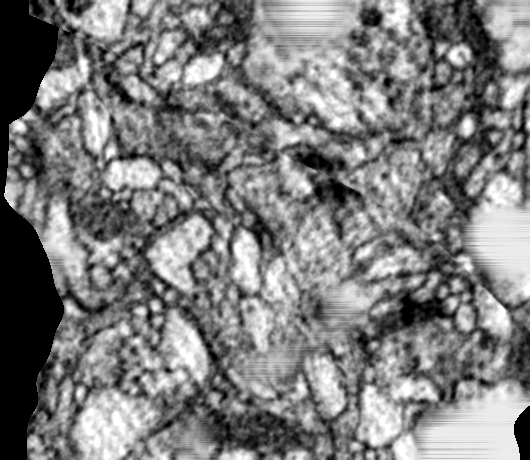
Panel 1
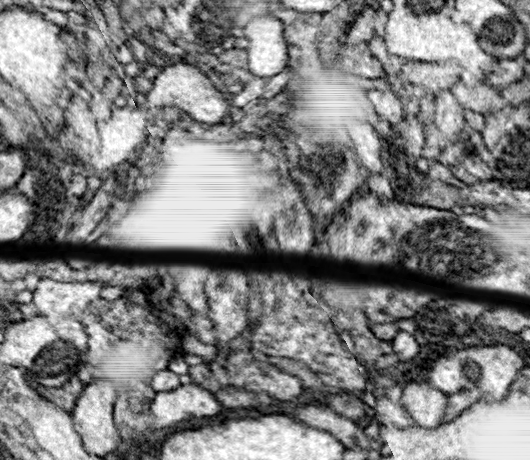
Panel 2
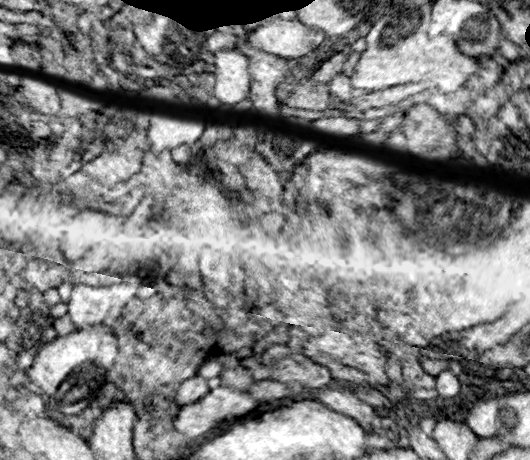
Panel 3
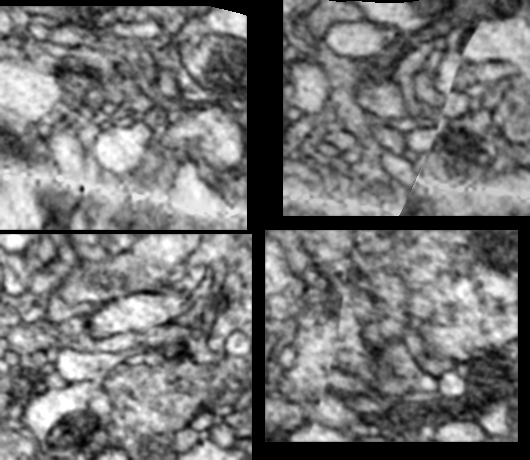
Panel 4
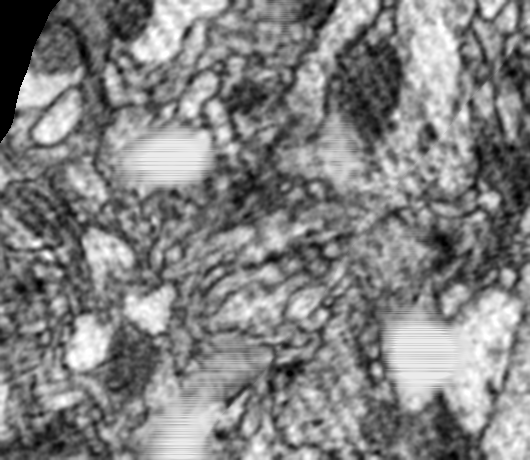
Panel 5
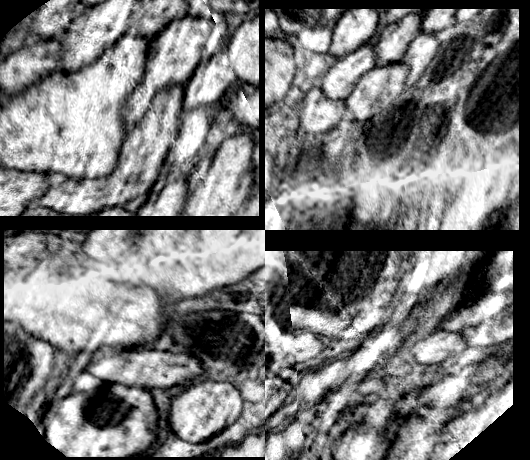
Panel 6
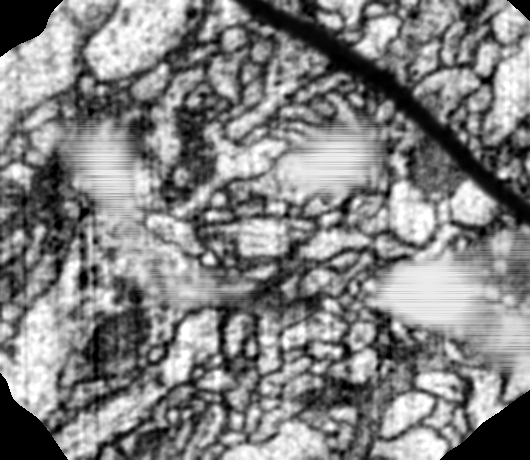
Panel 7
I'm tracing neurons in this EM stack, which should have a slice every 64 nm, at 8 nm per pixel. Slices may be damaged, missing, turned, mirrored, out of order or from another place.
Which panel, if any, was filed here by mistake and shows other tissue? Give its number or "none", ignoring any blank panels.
6

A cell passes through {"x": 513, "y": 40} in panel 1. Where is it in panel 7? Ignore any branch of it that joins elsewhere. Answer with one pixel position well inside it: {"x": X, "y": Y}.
{"x": 44, "y": 141}

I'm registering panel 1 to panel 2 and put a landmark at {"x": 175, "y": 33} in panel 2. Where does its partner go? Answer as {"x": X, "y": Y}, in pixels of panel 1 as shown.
{"x": 113, "y": 255}

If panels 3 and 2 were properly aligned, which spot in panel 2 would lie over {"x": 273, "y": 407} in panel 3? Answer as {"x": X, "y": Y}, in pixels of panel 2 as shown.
{"x": 239, "y": 416}

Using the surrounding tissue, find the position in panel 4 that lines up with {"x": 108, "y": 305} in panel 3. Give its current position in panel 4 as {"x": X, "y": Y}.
{"x": 97, "y": 368}

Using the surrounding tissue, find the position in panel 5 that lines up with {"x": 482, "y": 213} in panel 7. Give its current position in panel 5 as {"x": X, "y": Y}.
{"x": 84, "y": 324}

